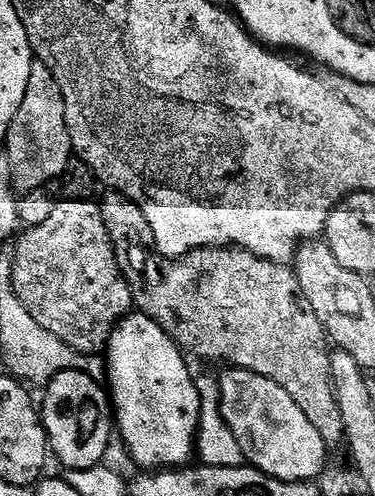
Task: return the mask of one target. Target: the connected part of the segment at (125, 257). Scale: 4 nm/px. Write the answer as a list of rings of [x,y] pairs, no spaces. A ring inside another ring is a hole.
[[[108,192],[105,195],[100,202],[102,220],[106,220],[106,232],[110,232],[120,271],[132,289],[135,309],[157,322],[185,355],[193,359],[213,358],[216,362],[228,362],[224,364],[266,376],[266,380],[274,380],[278,388],[286,388],[286,392],[294,396],[294,404],[306,412],[306,418],[314,424],[314,428],[318,428],[318,436],[322,436],[330,448],[336,448],[339,442],[341,445],[345,441],[344,425],[332,383],[330,339],[310,300],[306,300],[306,292],[302,292],[295,269],[254,256],[254,252],[249,250],[226,246],[211,247],[206,254],[208,263],[205,266],[173,264],[146,241],[150,234],[148,221],[146,216],[142,216],[138,204],[131,202],[124,194]]]

